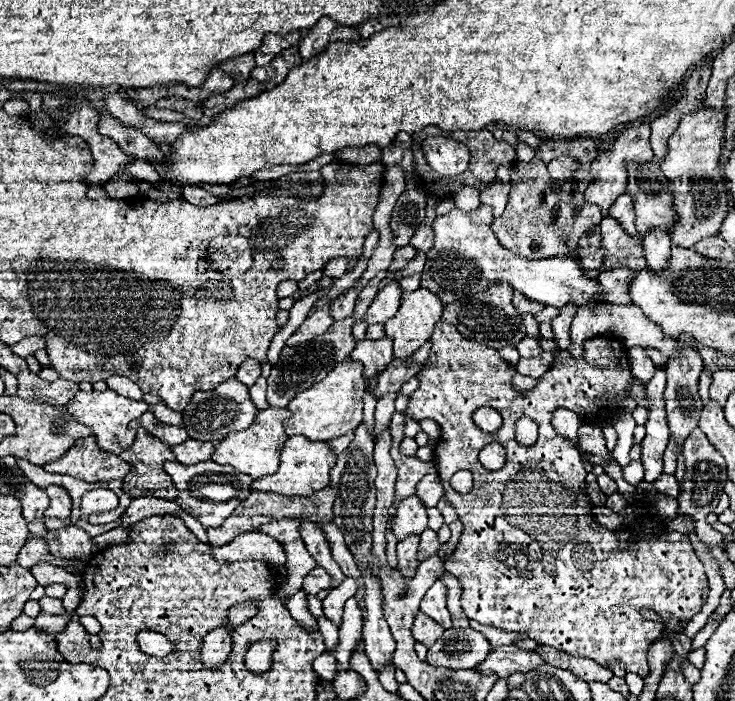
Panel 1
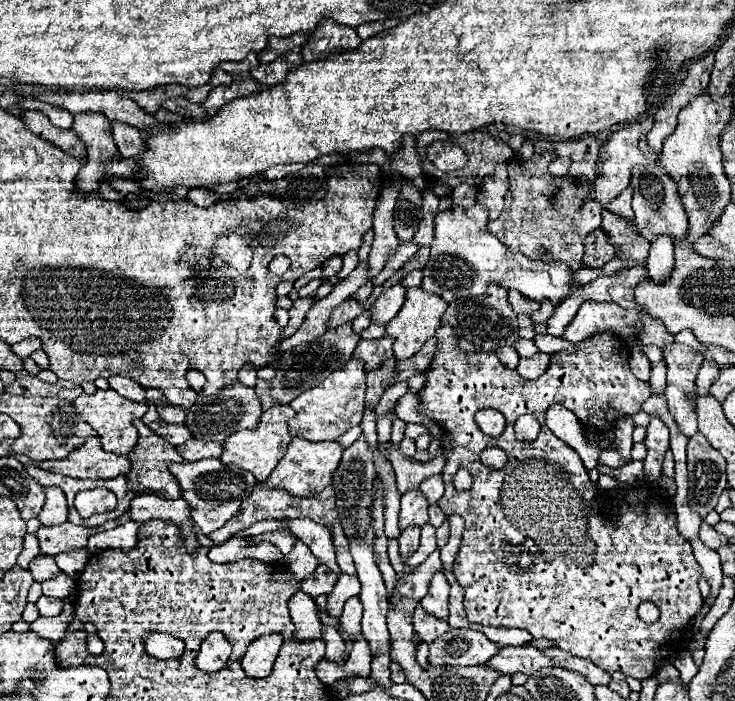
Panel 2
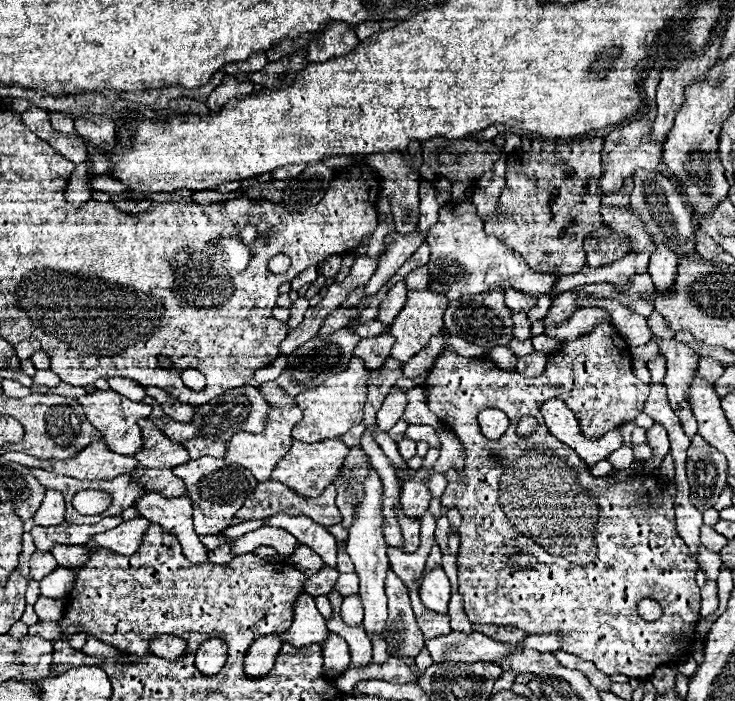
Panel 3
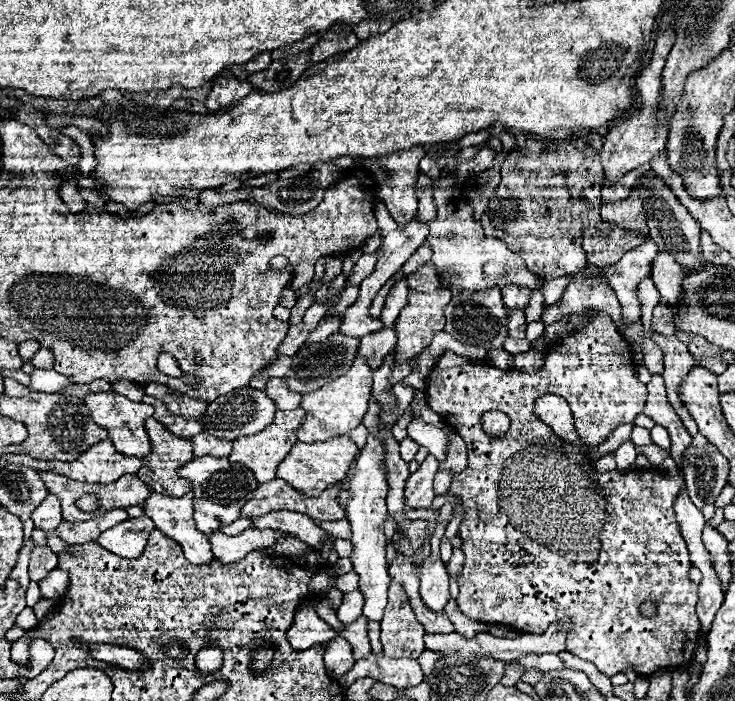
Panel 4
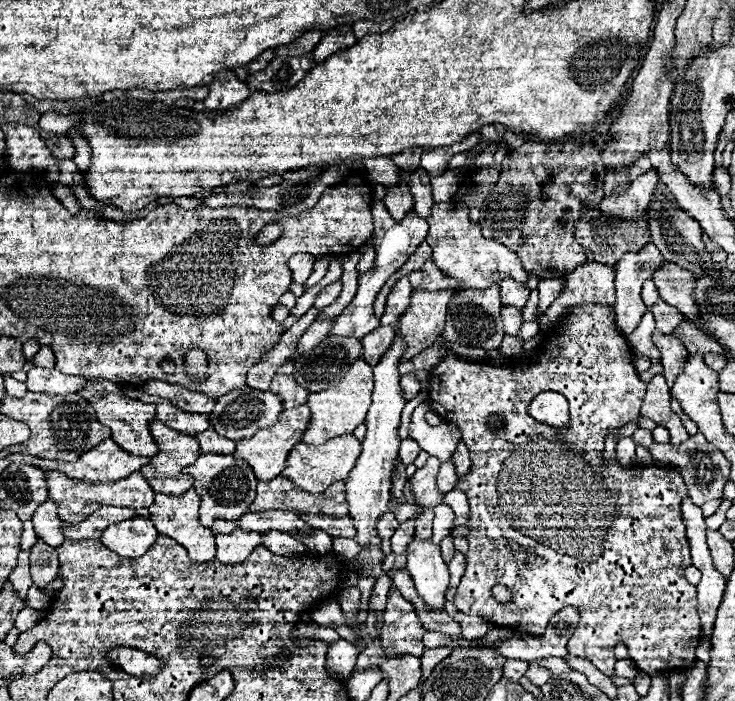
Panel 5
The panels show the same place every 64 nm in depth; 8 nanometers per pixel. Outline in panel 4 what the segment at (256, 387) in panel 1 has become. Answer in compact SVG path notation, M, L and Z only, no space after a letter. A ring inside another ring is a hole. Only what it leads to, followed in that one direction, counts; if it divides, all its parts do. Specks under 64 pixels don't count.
M270 378L266 382L264 392L274 400L276 408L296 408L296 406L300 406L300 396L302 394L290 392L288 386L284 384L284 380L280 380L280 378Z

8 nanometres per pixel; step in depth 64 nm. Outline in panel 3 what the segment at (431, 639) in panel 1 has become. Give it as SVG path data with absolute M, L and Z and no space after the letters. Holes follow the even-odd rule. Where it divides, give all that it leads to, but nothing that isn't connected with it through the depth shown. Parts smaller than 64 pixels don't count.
M410 592L410 602L412 602L412 610L416 616L416 622L424 634L424 640L436 638L436 636L444 636L450 632L448 626L448 616L440 616L436 612L428 612L428 608L424 608L424 604L418 598L418 592Z

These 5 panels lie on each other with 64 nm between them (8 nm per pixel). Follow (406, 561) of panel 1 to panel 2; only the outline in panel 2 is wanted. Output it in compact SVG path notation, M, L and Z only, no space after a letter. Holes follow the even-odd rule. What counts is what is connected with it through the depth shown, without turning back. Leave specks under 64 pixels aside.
M408 528L400 534L398 542L400 542L400 556L412 556L412 552L416 552L418 548L418 540L420 540L420 528Z

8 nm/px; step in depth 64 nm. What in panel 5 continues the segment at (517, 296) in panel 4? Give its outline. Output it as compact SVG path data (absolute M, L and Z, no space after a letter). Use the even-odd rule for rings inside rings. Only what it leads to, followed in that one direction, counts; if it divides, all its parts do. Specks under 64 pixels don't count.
M512 278L500 280L500 296L502 296L504 306L514 306L514 308L522 310L526 306L528 294L530 294L530 290L526 288L526 284L520 284Z

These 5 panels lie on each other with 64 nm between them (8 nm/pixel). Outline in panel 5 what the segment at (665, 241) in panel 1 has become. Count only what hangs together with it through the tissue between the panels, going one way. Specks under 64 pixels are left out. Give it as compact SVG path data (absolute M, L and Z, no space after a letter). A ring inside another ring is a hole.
M664 260L660 268L654 272L654 282L658 286L660 298L678 308L688 320L696 320L696 302L692 300L692 288L694 288L694 274L688 270L682 270L674 262Z

